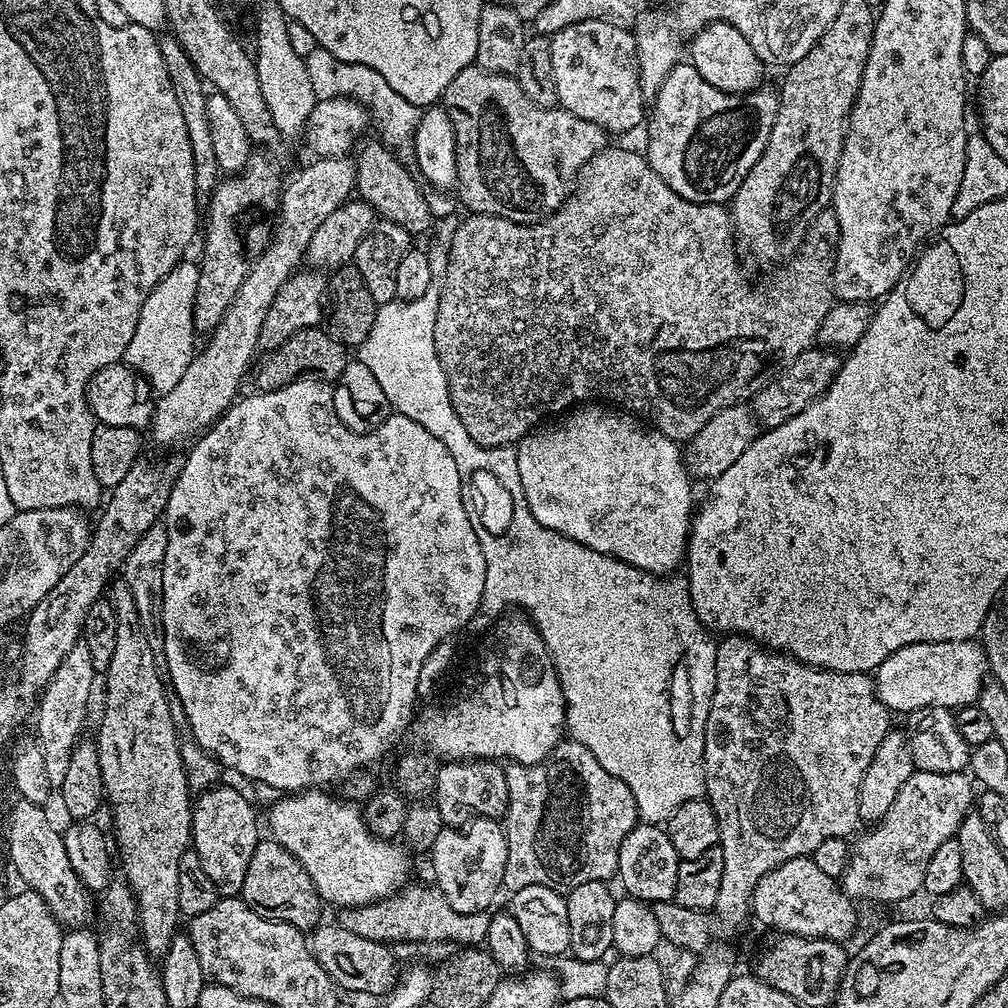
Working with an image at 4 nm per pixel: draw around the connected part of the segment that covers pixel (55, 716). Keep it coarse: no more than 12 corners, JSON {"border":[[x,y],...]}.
{"border":[[81,642],[34,708],[46,778],[59,786],[82,738],[92,683]]}

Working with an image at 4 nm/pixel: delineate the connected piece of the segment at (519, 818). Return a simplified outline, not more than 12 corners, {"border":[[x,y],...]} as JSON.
{"border":[[571,738],[505,767],[503,887],[617,875],[638,823]]}

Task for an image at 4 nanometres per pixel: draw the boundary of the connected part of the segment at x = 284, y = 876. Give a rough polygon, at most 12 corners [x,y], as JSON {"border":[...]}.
{"border":[[261,838],[240,896],[260,916],[301,930],[321,923],[310,874]]}

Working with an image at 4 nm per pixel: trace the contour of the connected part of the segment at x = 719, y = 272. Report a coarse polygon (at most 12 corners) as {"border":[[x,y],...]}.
{"border":[[605,147],[535,224],[468,214],[434,322],[478,446],[607,402],[671,440],[834,303]]}

